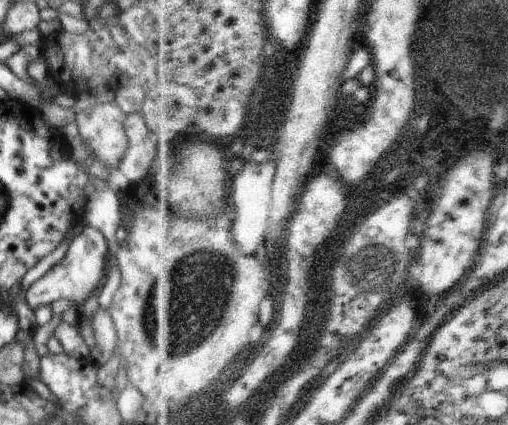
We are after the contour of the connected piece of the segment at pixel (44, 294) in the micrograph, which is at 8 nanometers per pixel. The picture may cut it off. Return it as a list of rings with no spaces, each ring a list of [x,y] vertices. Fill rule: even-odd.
[[[85,226],[81,234],[70,242],[66,256],[47,274],[33,282],[27,290],[26,303],[35,311],[57,300],[68,300],[71,304],[81,306],[106,280],[108,271],[108,245],[105,238],[92,227]]]

